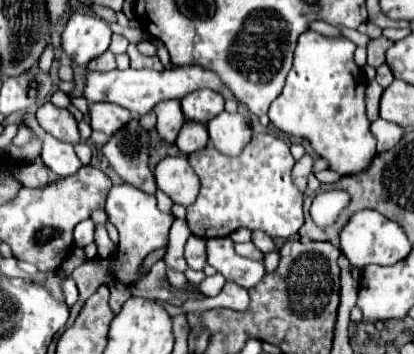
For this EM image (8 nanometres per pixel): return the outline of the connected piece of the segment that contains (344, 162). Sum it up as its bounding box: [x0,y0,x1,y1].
[269,31,377,175]

